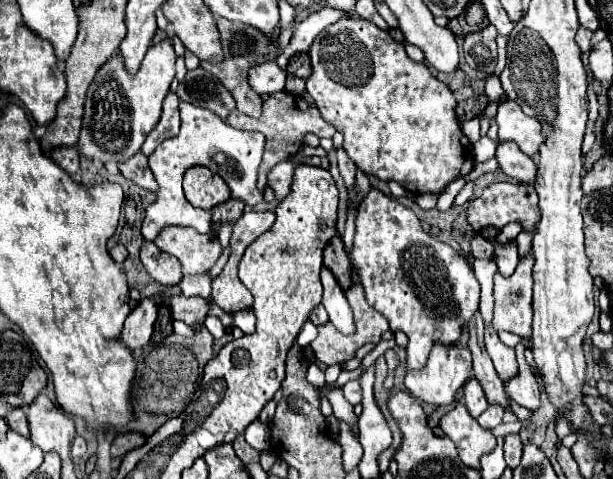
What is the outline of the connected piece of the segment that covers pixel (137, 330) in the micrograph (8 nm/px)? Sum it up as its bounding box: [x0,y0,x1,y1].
[121,298,157,350]

